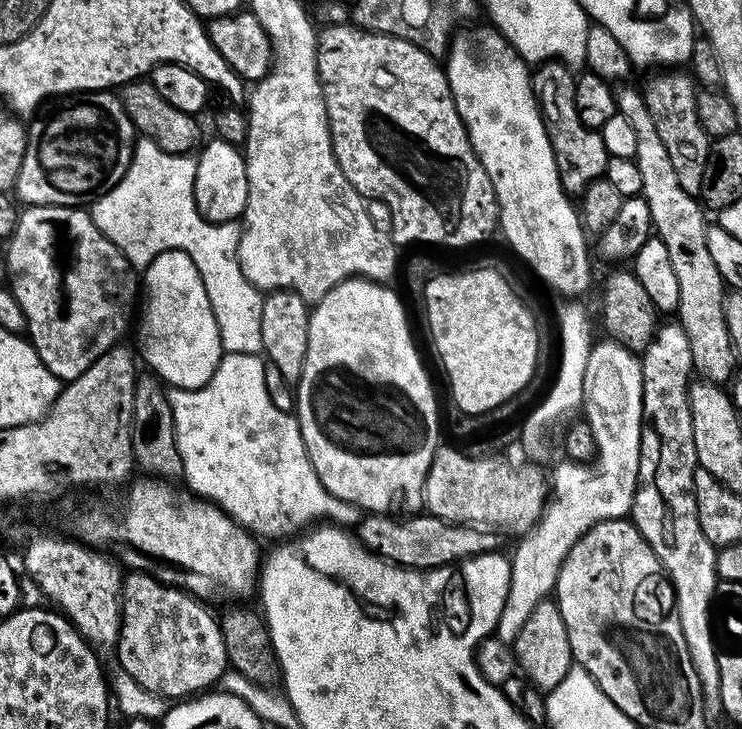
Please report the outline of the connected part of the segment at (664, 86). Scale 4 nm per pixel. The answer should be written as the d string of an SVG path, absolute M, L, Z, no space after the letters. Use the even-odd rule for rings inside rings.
M684 70L661 71L661 76L654 77L648 88L643 89L643 93L654 118L654 130L658 130L658 138L662 138L666 151L670 153L670 162L674 165L674 174L678 174L678 183L682 185L682 190L686 190L686 194L699 197L707 168L710 137L698 116L698 87L682 71Z

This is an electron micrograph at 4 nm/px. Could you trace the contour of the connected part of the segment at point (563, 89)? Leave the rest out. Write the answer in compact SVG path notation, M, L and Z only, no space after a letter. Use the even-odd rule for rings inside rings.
M549 59L535 65L531 79L533 94L536 95L560 169L561 186L568 194L583 193L592 181L601 179L607 173L609 153L601 133L586 127L582 118L578 118L578 106L574 102L576 76L573 69L561 60Z

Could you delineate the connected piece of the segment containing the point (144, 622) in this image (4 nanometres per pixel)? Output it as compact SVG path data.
M129 571L120 581L120 637L114 645L116 656L120 659L118 668L124 671L146 691L152 692L156 696L163 697L168 702L176 702L181 698L192 698L213 686L219 685L220 679L225 672L229 671L228 655L226 654L226 642L222 642L222 630L219 619L215 615L211 616L207 612L205 605L197 600L190 592L185 592L182 588L174 588L170 584L163 584L158 578L154 578L149 572Z

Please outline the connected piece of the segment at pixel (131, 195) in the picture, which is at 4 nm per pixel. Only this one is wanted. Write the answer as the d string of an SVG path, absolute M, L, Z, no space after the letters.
M143 138L137 139L136 149L130 162L130 170L108 192L103 193L91 205L92 221L102 230L106 238L110 238L133 269L148 268L150 262L165 253L166 250L180 249L198 268L207 297L210 298L215 320L219 324L220 341L225 352L254 353L262 351L262 306L264 294L242 274L241 264L237 260L237 248L240 245L241 225L235 221L214 224L204 218L194 200L194 178L196 177L196 162L191 155L170 154L154 142Z

